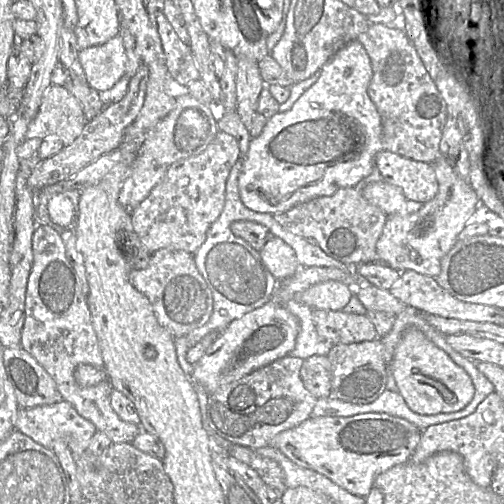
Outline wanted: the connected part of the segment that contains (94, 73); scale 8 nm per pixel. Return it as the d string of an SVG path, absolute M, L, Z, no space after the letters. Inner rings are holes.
M120 34L104 44L80 50L78 58L88 84L98 92L111 89L126 73L127 55Z

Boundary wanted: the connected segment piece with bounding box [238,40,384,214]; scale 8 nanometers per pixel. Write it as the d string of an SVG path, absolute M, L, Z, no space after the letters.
M358 40L342 46L321 68L318 80L293 107L268 119L262 133L250 141L238 178L240 198L249 209L277 214L339 189L357 186L371 174L375 156L384 149L380 114L368 95L372 78L370 58Z

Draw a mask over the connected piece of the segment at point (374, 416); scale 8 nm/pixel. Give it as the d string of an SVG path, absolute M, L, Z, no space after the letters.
M365 413L349 417L309 417L299 425L278 433L270 443L295 464L314 470L353 495L366 498L375 478L391 467L405 463L416 450L422 430L409 421L386 413Z

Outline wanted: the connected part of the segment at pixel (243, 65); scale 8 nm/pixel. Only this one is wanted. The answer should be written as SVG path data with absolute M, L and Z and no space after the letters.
M237 58L236 111L248 130L253 115L257 113L260 93L265 87L258 63L247 58Z

